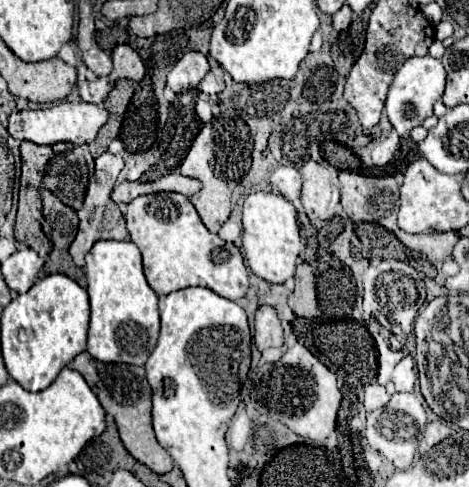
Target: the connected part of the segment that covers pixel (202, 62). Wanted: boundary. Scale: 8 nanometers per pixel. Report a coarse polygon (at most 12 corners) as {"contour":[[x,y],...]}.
{"contour":[[189,51],[167,75],[167,87],[183,93],[197,87],[207,71],[207,57]]}

